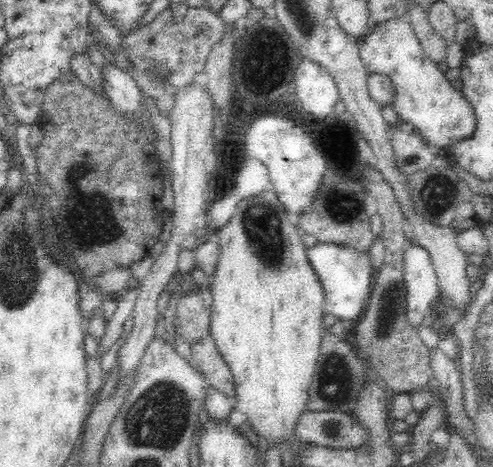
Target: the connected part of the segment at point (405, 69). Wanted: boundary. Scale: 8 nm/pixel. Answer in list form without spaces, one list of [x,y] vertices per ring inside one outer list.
[[[405,18],[385,20],[358,39],[359,55],[366,71],[385,74],[393,84],[391,106],[401,122],[410,122],[428,144],[444,151],[456,141],[472,136],[476,128],[473,106],[454,89],[445,73],[424,54],[420,41]]]

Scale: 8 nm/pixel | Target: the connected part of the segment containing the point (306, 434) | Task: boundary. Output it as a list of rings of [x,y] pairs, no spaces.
[[[307,411],[294,425],[294,436],[303,444],[353,449],[365,447],[368,442],[367,430],[350,413]]]

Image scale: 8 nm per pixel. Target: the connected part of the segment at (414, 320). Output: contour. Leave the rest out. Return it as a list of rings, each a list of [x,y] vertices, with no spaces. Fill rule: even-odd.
[[[414,242],[407,245],[403,260],[408,308],[406,317],[411,327],[417,329],[427,322],[424,315],[430,312],[432,302],[440,298],[436,270],[428,251]]]

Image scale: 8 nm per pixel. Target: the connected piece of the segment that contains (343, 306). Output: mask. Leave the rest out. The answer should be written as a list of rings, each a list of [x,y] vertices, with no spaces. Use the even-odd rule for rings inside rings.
[[[318,242],[314,248],[307,248],[308,260],[316,271],[324,289],[324,313],[336,318],[358,320],[365,310],[365,304],[372,293],[374,274],[368,251],[358,251],[350,245]]]

